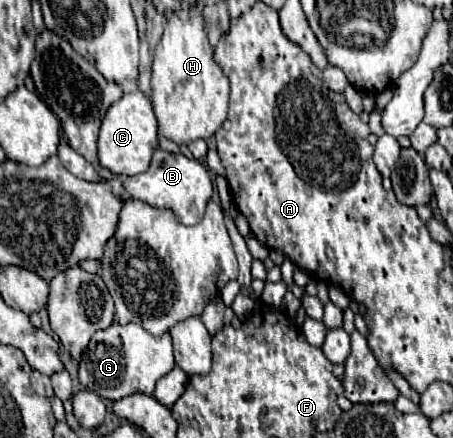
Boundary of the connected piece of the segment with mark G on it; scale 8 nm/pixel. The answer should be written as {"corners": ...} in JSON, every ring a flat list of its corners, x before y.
{"corners":[[113,323,109,329,97,331,91,337,79,363,79,381,83,387,91,389,99,397,117,401,133,393,151,395,155,383,165,377,173,367,175,361,169,333,155,337,139,323]]}

